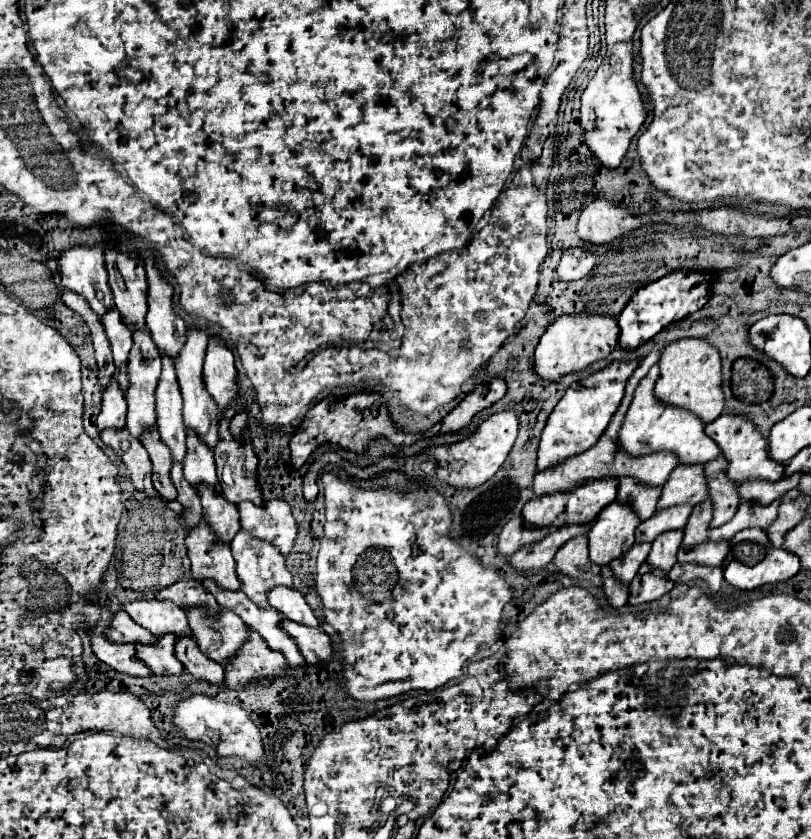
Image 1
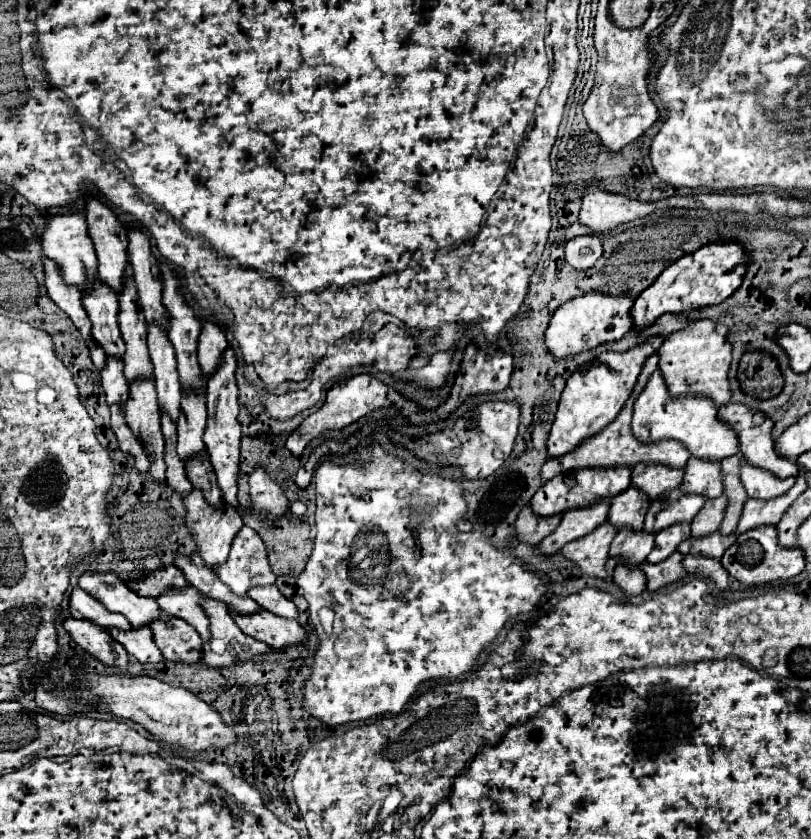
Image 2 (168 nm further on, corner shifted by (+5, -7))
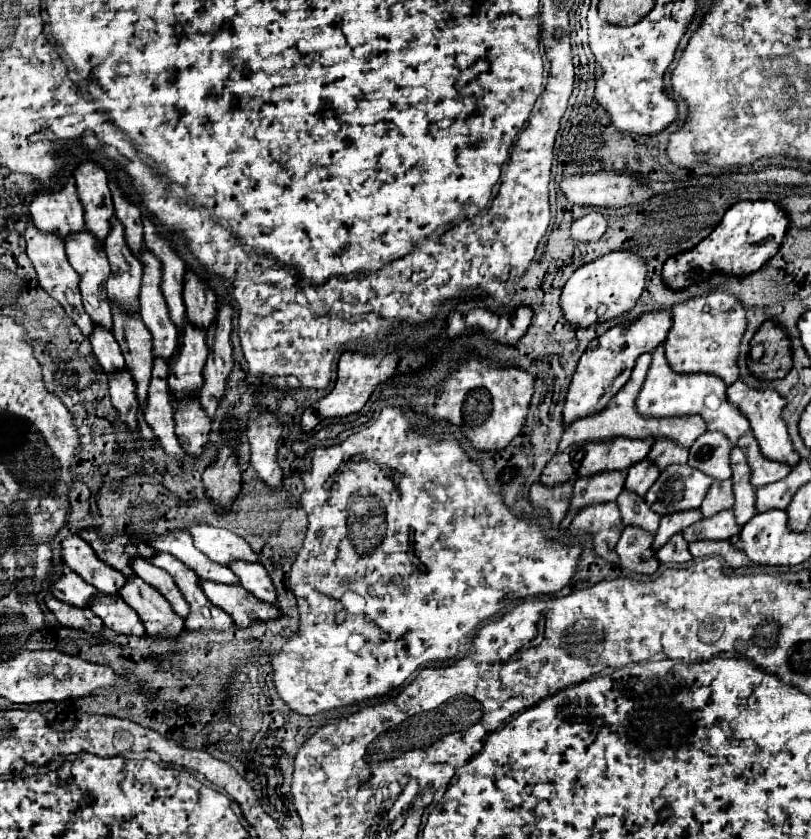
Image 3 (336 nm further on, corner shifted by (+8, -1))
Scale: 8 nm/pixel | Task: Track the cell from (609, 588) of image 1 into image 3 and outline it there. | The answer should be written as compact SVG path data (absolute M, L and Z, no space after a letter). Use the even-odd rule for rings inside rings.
M625 527L615 547L621 565L641 575L653 575L659 563L651 549L651 541L653 541L653 533L647 533L639 527Z

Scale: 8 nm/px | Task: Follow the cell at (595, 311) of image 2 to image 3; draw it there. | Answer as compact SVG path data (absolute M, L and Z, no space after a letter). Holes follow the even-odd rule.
M623 251L609 253L597 261L579 267L565 283L559 297L559 307L563 311L565 321L573 329L581 329L591 327L593 323L605 323L615 317L621 317L623 313L635 307L645 287L645 273L647 273L645 259Z

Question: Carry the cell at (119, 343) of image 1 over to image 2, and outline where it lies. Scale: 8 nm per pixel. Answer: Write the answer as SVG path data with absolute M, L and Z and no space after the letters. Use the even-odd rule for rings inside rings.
M96 277L96 287L92 287L92 295L82 297L84 309L92 321L92 337L94 341L112 357L124 355L124 341L120 337L118 327L118 295L100 283Z

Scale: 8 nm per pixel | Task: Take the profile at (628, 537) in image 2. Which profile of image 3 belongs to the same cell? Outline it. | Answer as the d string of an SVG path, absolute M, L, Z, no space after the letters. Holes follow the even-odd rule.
M623 491L617 497L617 507L619 507L619 513L623 517L623 527L637 525L645 531L655 531L659 527L661 517L657 517L657 513L651 513L647 509L645 501L629 491Z

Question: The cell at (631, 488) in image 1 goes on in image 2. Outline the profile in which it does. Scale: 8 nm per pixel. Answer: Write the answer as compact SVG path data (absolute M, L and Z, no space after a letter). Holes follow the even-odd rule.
M636 463L632 467L632 487L638 487L648 497L656 497L678 487L680 479L684 479L684 469L666 467L660 463Z

